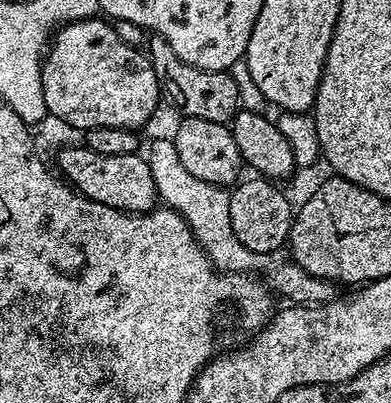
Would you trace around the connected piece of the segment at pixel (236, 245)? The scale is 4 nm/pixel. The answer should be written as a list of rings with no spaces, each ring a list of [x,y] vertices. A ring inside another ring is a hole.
[[[157,138],[145,154],[149,170],[152,173],[156,195],[170,208],[173,208],[190,226],[195,241],[216,268],[216,271],[247,272],[251,270],[259,257],[255,252],[242,246],[233,234],[229,217],[230,191],[222,185],[204,182],[189,173],[178,157],[174,139]],[[164,199],[164,200],[163,200]]]

